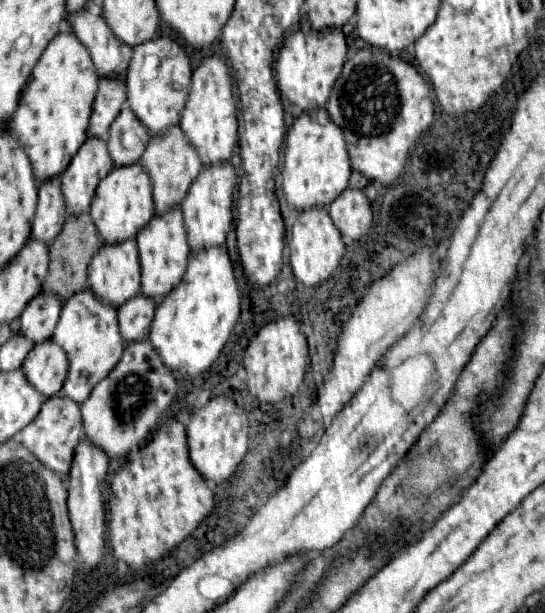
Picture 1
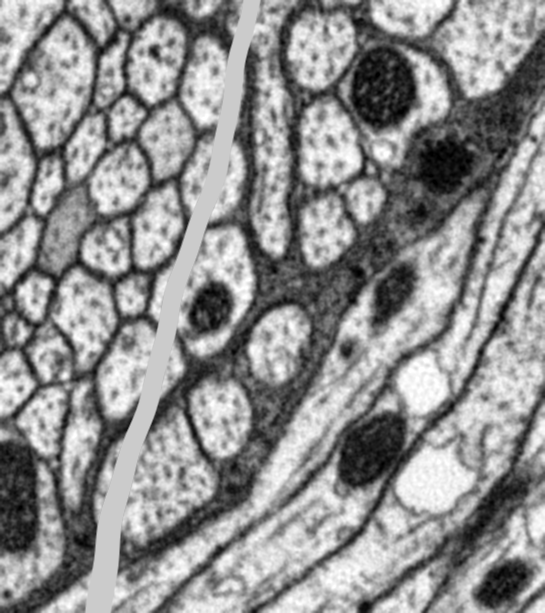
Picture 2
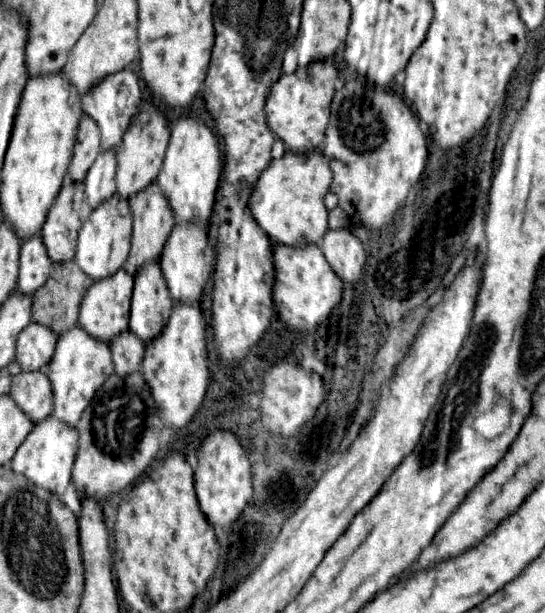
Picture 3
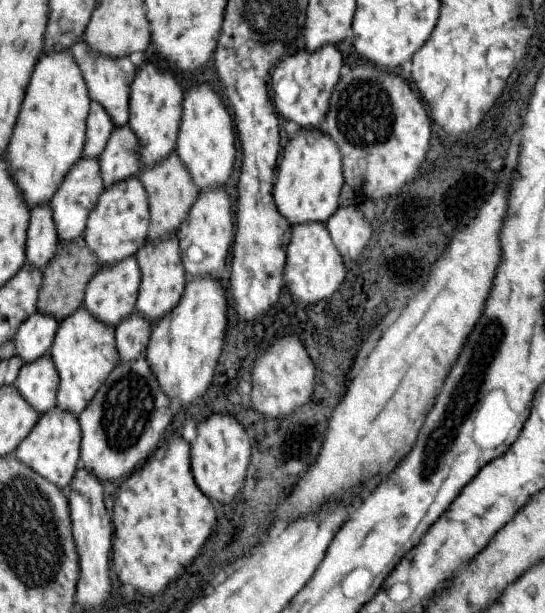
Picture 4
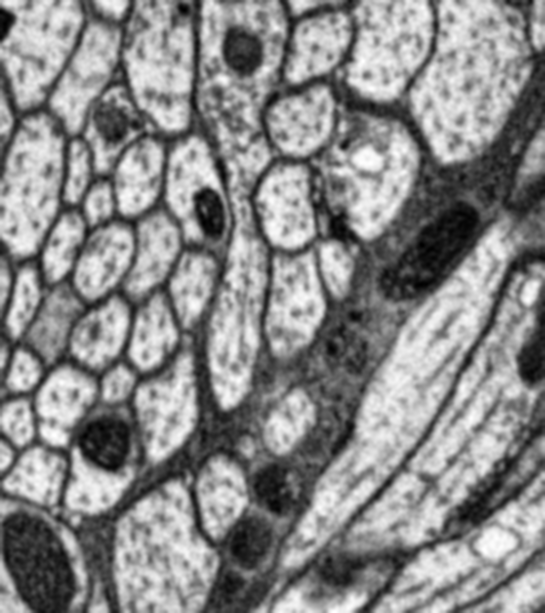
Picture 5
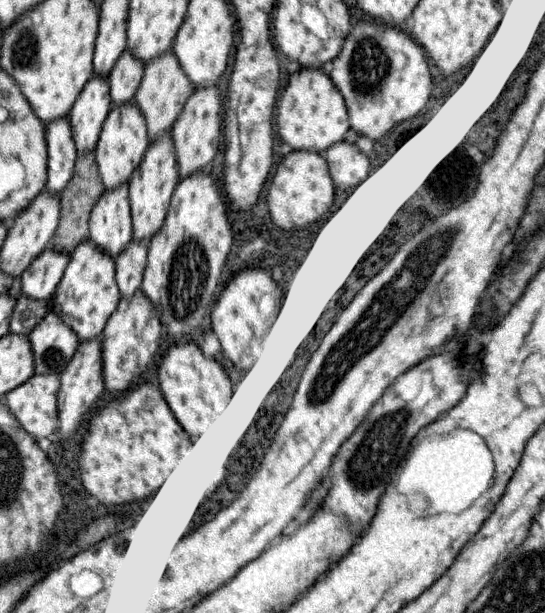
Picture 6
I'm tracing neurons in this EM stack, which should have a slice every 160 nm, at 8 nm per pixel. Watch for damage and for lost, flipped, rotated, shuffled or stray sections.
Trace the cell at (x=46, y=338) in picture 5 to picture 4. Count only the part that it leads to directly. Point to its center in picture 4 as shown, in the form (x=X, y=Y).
(x=64, y=279)

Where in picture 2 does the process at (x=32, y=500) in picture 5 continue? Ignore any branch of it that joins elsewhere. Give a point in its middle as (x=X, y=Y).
(x=41, y=420)

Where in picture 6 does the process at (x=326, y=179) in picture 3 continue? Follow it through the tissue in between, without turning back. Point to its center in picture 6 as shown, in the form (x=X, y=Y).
(x=312, y=119)

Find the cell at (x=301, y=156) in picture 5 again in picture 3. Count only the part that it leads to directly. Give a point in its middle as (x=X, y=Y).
(x=298, y=104)

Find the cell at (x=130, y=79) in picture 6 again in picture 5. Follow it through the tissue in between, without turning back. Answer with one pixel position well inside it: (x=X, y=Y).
(x=98, y=205)

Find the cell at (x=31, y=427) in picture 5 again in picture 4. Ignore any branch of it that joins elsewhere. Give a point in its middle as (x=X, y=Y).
(x=37, y=381)

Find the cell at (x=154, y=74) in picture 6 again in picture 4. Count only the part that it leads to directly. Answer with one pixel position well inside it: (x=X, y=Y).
(x=170, y=190)

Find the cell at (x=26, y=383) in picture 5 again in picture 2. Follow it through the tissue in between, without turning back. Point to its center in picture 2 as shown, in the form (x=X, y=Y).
(x=32, y=295)

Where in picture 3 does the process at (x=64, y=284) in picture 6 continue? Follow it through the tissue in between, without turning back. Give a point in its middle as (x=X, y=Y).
(x=80, y=365)

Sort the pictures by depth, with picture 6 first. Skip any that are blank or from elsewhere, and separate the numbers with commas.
6, 2, 1, 4, 3, 5

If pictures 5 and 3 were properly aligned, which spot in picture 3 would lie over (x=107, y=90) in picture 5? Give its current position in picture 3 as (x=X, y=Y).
(x=111, y=84)

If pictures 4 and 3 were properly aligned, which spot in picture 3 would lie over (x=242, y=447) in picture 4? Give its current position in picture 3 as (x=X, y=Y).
(x=245, y=449)

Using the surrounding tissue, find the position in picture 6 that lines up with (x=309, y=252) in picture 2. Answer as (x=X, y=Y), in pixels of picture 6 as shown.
(x=277, y=230)

